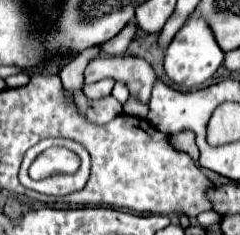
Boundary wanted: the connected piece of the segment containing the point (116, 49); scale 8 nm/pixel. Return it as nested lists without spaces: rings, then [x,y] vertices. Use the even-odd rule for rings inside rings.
[[[128,22],[128,26],[124,26],[124,30],[120,34],[116,34],[110,42],[106,42],[100,50],[108,56],[124,56],[124,52],[128,48],[128,44],[132,42],[136,30],[138,30],[136,22]]]

